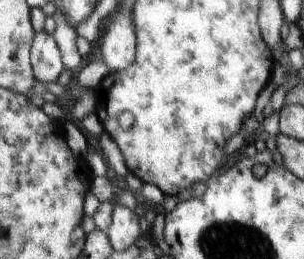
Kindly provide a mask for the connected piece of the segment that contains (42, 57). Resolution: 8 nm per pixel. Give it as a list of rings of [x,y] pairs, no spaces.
[[[46,32],[34,35],[30,49],[30,62],[34,76],[41,83],[55,83],[66,67],[55,38]]]

